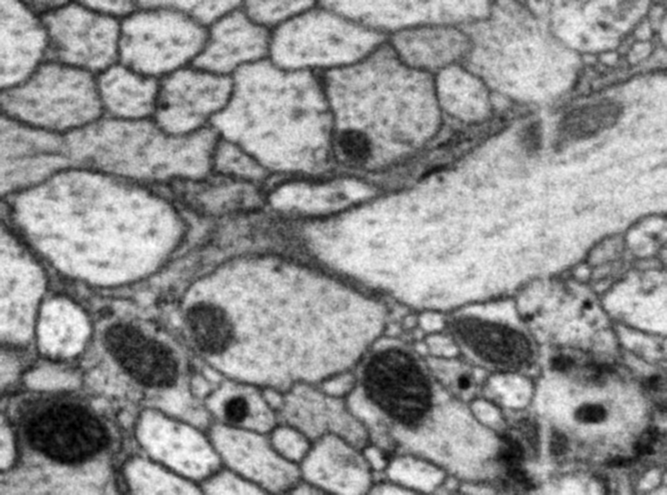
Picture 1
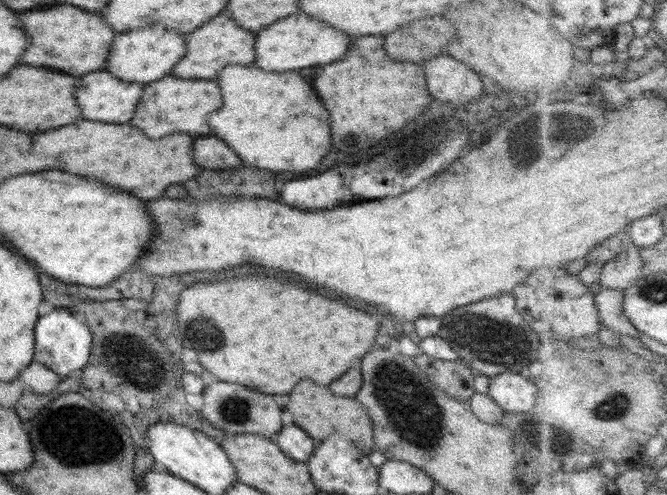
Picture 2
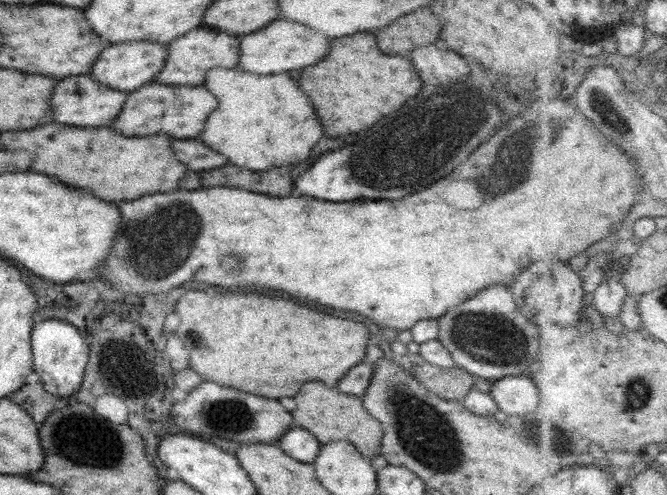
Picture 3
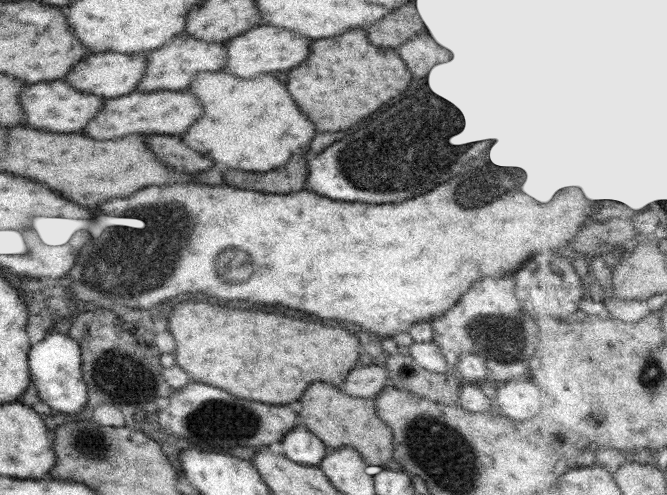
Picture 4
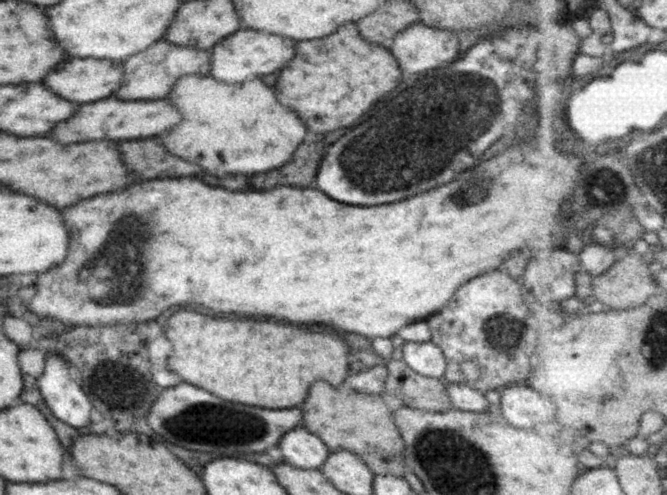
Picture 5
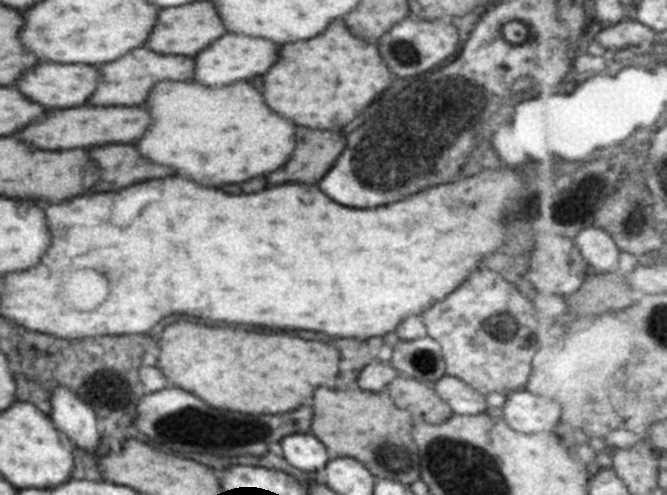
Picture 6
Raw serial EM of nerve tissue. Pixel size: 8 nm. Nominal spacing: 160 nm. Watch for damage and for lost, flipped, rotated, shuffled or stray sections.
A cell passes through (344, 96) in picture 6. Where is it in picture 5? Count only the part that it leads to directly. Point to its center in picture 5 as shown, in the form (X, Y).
(331, 82)

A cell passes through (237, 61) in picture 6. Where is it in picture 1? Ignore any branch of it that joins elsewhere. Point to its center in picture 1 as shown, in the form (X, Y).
(317, 39)

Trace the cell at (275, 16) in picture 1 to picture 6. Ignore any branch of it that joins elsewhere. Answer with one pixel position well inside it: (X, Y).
(187, 30)

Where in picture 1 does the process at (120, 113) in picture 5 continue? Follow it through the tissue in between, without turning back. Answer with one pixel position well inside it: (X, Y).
(188, 97)

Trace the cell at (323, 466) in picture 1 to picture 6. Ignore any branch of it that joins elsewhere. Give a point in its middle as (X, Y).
(346, 478)

